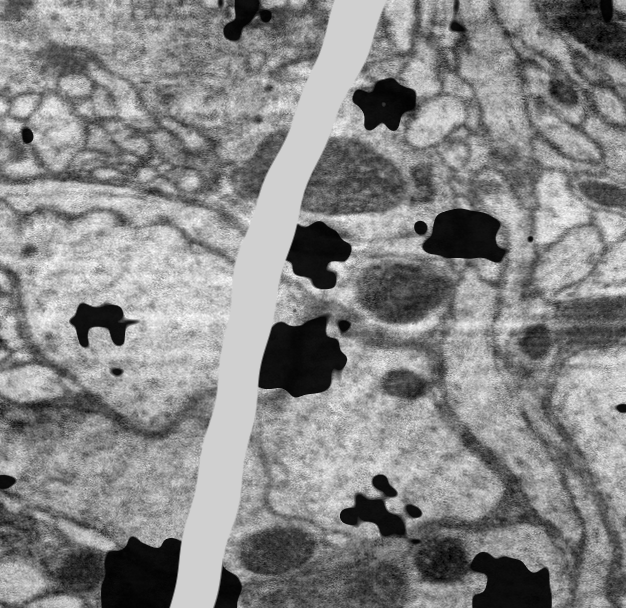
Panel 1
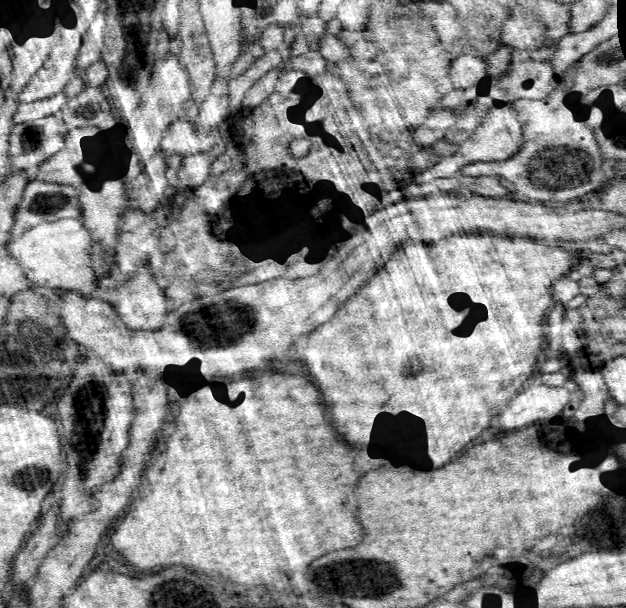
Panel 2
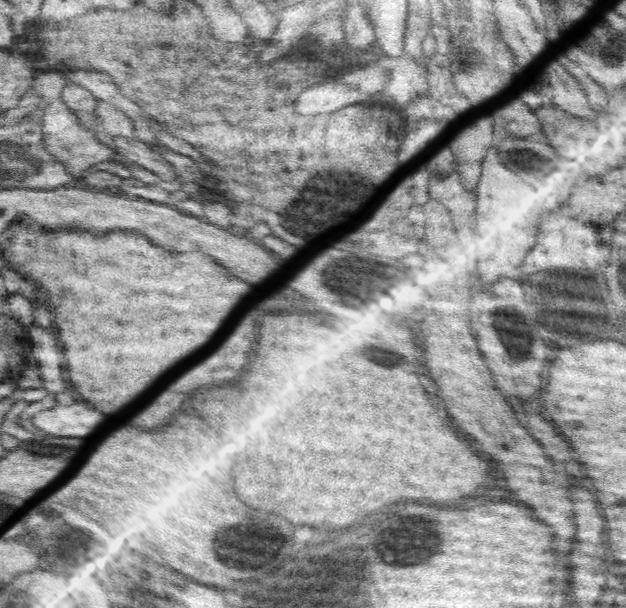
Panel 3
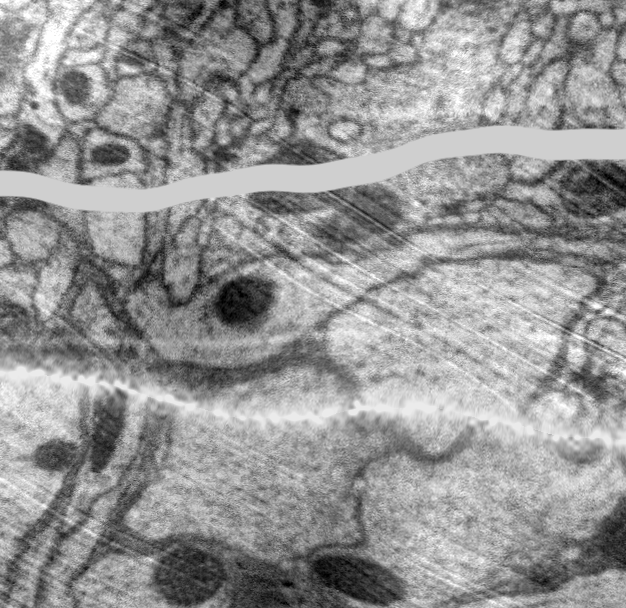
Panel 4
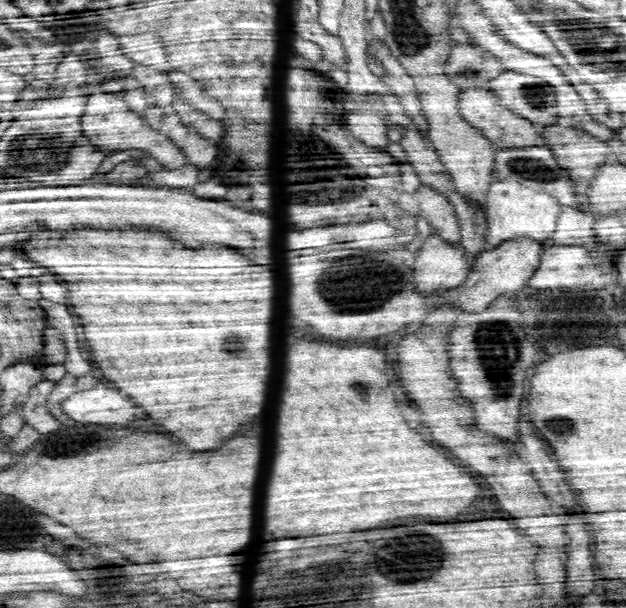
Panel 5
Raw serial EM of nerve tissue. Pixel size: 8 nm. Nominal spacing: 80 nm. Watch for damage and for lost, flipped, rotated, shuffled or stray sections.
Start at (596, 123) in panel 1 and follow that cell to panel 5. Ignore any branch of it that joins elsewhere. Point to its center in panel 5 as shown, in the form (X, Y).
(579, 151)

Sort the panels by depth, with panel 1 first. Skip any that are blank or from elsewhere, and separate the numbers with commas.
1, 3, 5, 2, 4

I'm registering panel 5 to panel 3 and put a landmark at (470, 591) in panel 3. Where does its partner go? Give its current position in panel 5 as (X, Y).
(470, 604)

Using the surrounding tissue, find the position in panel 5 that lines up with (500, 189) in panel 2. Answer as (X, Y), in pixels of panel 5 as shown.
(108, 177)

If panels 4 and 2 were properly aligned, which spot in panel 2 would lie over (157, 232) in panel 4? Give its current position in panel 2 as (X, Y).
(104, 263)

